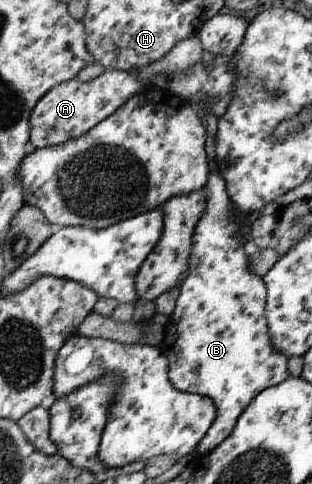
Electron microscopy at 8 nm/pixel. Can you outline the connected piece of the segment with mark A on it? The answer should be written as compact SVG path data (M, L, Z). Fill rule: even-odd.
M105 69L93 80L81 82L75 78L59 83L38 100L31 113L31 146L33 149L66 143L67 139L85 135L96 124L114 114L127 99L136 95L147 85L147 81L135 78L129 71Z

